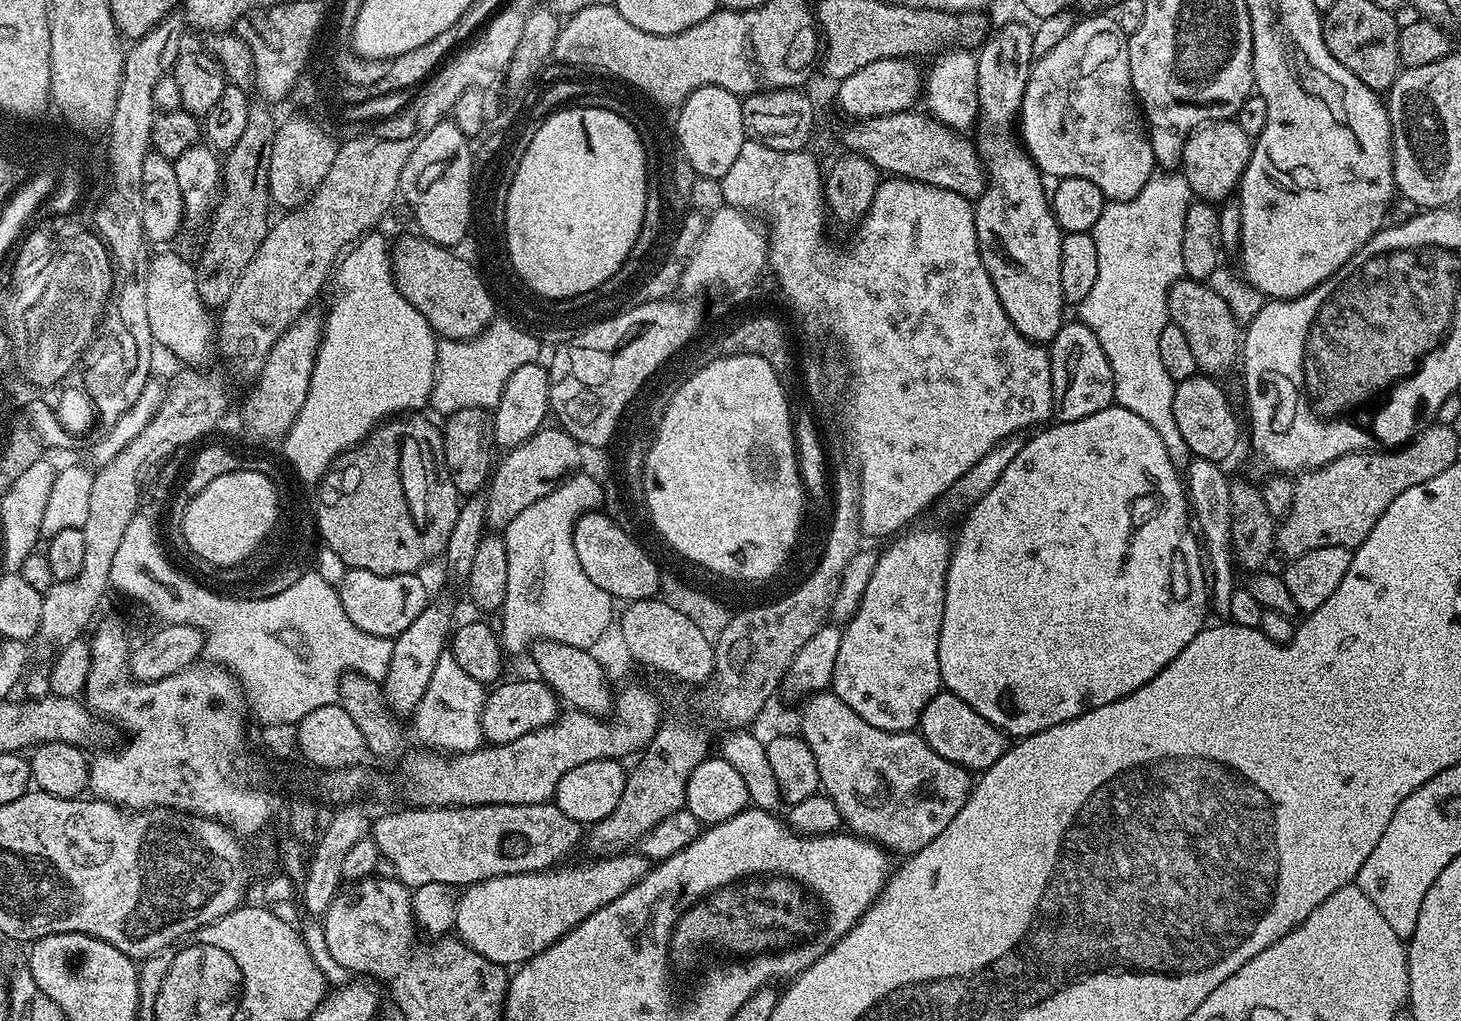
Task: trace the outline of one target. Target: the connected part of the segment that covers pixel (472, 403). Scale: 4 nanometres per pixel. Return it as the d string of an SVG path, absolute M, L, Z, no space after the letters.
M506 318L493 319L472 340L441 339L436 347L435 382L429 405L441 416L449 416L466 408L493 409L500 401L505 382L521 366L535 363L542 345L540 340Z

